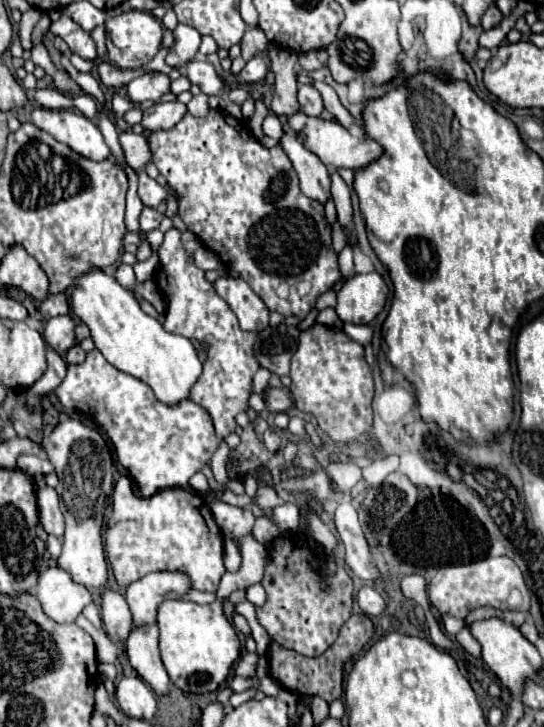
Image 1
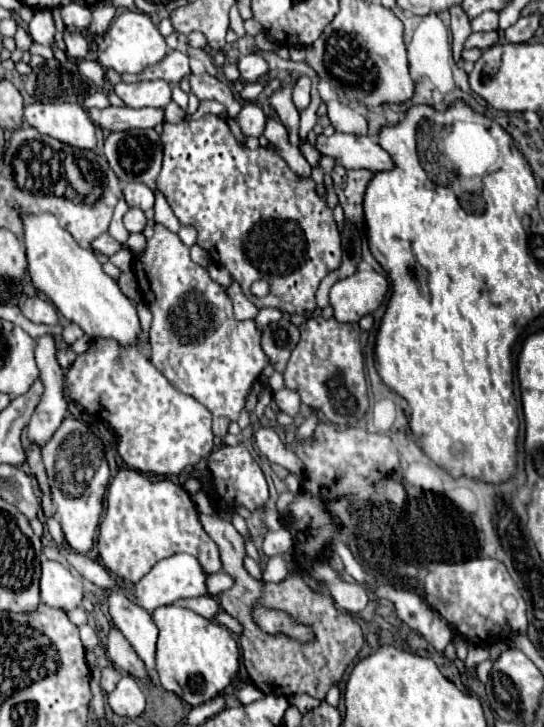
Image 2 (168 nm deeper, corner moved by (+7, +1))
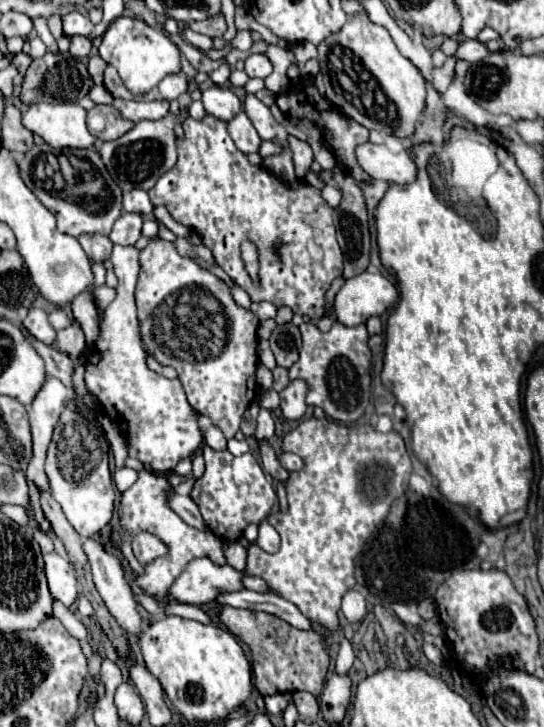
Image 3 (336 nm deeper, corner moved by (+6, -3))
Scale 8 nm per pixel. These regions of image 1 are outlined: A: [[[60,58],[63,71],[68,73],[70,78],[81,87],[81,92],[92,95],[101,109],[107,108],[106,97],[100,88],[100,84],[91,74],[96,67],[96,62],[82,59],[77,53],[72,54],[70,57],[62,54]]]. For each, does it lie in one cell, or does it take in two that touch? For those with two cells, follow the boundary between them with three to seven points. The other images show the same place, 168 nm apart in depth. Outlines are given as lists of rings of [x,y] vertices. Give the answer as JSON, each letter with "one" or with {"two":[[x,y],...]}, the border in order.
{"A":{"two":[[70,57],[69,61],[79,71],[90,73]]}}

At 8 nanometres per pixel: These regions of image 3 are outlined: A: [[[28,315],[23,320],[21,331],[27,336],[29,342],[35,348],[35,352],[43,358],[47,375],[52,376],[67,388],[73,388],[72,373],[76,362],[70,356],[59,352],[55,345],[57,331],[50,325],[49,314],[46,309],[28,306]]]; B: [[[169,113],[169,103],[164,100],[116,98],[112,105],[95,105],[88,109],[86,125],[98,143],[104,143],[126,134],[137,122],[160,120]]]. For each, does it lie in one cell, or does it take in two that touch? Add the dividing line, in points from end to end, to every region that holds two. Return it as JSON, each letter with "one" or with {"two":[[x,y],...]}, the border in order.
{"A":{"two":[[23,326],[38,340],[53,346]]},"B":{"two":[[110,105],[123,117],[135,124]]}}

